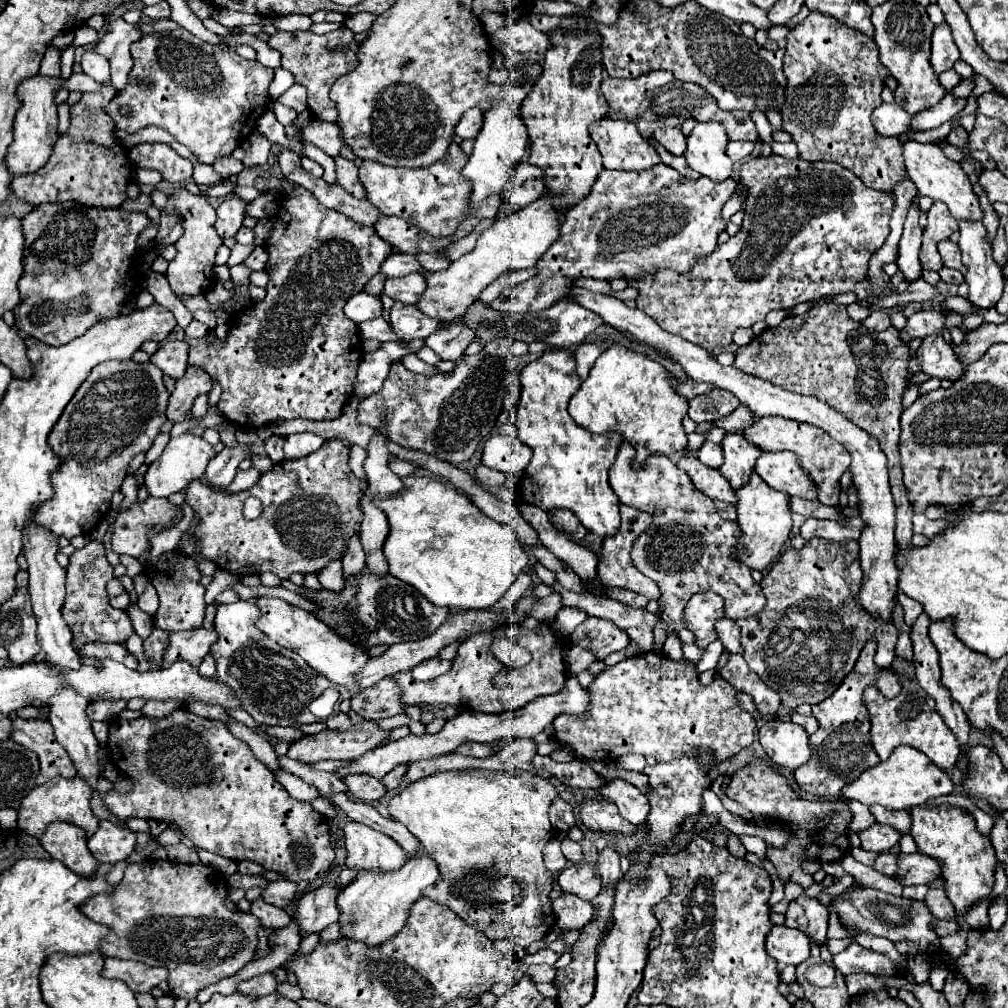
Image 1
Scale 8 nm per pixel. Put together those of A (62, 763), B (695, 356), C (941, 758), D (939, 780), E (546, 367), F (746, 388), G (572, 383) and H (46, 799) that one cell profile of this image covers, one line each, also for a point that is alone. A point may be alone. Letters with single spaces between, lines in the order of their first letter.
A
B F
C
D
E G
H

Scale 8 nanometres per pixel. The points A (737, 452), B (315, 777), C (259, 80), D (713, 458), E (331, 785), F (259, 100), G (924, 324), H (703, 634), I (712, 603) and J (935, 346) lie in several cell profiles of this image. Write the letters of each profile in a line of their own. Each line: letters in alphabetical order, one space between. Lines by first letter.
A
B E
C F
D
G
H I
J

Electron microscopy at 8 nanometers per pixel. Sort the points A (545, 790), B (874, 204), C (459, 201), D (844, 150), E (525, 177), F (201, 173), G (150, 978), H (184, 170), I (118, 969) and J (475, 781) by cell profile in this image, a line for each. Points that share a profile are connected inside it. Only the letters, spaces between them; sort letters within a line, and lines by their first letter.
A J
B
C
D
E
F
G I
H

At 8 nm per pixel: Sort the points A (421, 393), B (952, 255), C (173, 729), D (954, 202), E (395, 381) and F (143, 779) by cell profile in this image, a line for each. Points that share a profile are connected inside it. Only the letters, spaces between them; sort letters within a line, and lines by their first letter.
A E
B
C F
D

